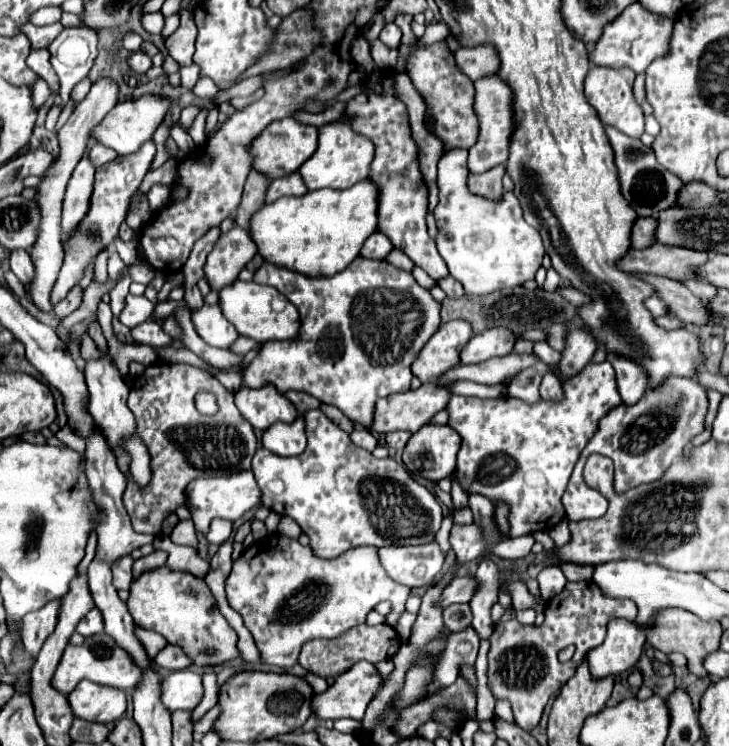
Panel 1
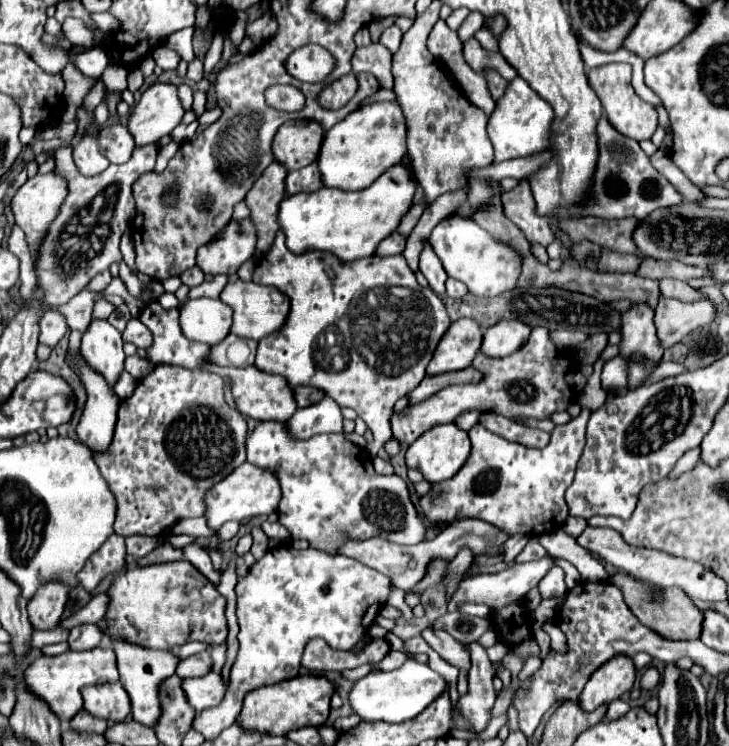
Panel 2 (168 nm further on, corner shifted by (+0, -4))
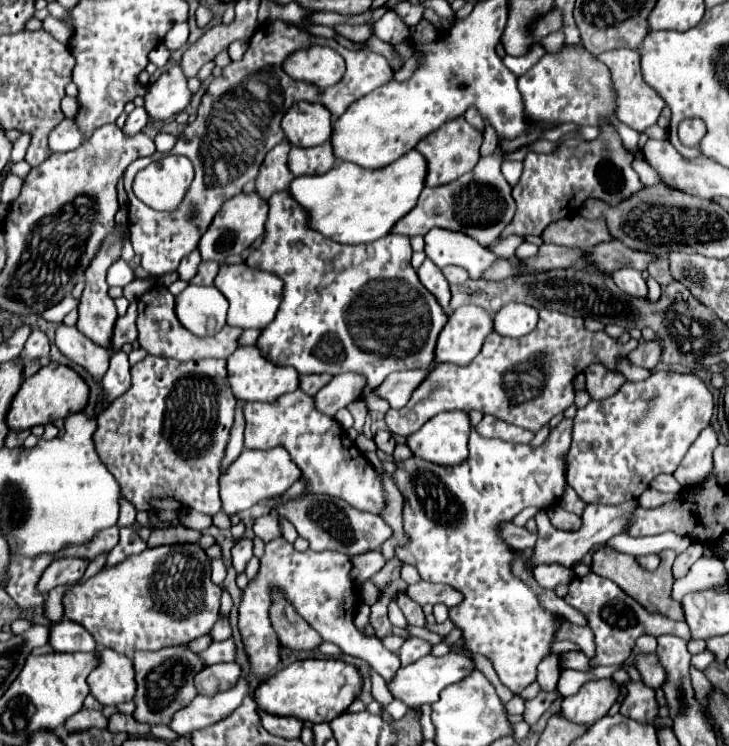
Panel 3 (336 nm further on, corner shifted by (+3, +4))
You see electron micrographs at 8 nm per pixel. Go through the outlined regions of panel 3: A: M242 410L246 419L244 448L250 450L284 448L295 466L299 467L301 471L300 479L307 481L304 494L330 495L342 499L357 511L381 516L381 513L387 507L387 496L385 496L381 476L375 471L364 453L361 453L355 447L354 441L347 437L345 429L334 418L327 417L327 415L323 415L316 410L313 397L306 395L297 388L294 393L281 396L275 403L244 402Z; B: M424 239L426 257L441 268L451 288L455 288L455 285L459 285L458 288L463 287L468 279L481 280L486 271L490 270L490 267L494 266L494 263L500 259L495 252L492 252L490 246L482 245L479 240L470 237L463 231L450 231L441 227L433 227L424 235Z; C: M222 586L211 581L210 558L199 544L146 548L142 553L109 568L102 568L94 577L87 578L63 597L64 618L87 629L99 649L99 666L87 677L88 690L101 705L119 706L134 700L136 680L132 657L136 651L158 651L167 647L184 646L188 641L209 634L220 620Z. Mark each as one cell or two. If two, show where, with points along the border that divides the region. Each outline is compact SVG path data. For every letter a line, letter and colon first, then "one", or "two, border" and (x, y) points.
A: one
B: two, border (442, 270), (448, 265), (459, 266), (467, 272), (469, 278)
C: two, border (99, 649), (107, 648), (130, 655)

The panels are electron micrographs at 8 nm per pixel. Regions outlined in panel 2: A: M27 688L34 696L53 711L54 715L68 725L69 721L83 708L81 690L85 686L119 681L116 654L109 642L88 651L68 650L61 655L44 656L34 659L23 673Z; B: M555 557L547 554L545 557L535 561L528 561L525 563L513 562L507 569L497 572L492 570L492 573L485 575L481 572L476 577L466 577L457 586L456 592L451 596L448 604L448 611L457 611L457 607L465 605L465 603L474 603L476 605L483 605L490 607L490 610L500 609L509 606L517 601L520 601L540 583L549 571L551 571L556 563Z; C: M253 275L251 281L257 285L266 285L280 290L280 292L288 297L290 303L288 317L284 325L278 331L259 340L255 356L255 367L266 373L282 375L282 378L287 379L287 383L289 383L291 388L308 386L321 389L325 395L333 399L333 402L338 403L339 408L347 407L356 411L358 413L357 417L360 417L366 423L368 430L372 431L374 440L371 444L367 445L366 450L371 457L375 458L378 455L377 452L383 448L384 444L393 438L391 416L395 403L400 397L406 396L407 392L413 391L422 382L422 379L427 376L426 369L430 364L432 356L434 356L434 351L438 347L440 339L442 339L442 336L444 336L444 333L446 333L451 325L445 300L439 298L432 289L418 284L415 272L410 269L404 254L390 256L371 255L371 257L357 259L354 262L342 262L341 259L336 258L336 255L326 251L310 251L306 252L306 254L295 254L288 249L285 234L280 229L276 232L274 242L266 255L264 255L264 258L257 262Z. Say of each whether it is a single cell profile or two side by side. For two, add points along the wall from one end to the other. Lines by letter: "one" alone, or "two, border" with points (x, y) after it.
A: one
B: one
C: one

